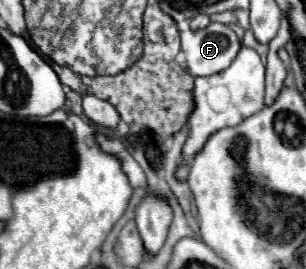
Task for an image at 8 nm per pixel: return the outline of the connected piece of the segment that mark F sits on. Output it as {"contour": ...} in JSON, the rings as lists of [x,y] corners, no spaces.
{"contour":[[[212,22],[198,32],[186,30],[180,40],[184,62],[192,76],[210,76],[228,68],[240,50],[236,32],[218,22]]]}

